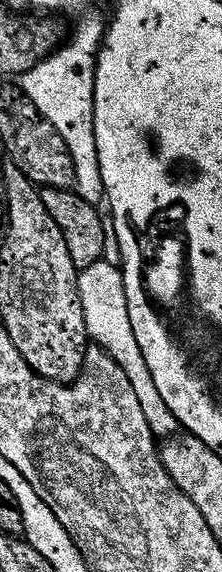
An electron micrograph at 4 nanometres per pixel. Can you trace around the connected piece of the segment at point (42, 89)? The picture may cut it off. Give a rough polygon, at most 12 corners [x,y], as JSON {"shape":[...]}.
{"shape":[[103,20],[20,77],[75,169],[72,190],[104,192],[94,137],[94,66]]}

